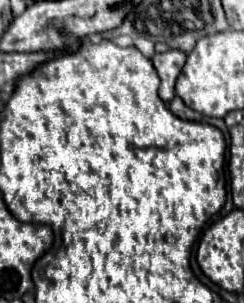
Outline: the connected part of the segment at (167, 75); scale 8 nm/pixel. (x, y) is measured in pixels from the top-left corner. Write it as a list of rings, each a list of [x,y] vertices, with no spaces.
[[[168,50],[168,52],[156,54],[152,58],[154,70],[160,76],[160,92],[158,94],[164,104],[170,104],[170,100],[174,98],[174,84],[176,84],[176,78],[178,78],[184,62],[186,62],[186,54],[180,50]]]

